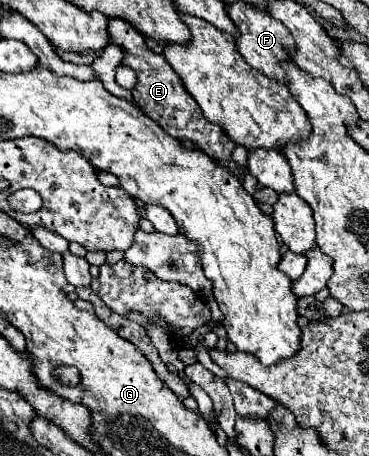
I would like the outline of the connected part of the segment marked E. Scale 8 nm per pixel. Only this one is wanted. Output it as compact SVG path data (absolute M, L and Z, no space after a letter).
M109 19L109 41L123 49L125 57L121 63L129 65L137 73L137 87L133 91L133 97L145 115L157 121L171 137L191 139L193 143L199 145L203 153L207 153L213 159L223 161L231 157L235 143L225 135L225 129L217 127L215 123L209 123L201 115L201 107L197 107L197 101L183 87L179 75L171 69L171 65L165 61L162 54L153 53L145 45L145 37L139 35L135 27L129 27L129 23L125 23L123 19Z

